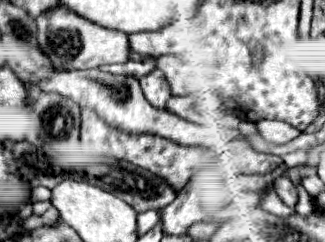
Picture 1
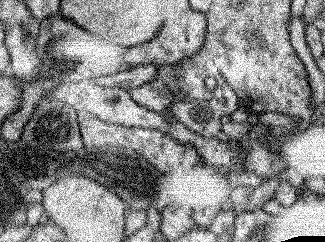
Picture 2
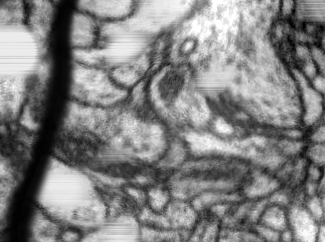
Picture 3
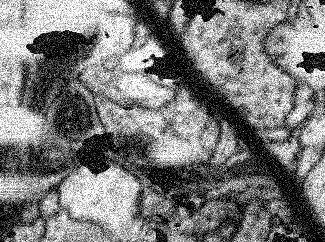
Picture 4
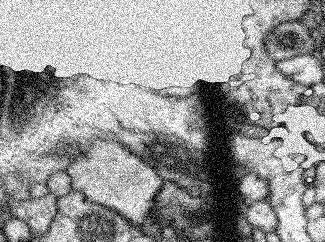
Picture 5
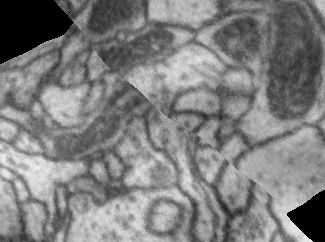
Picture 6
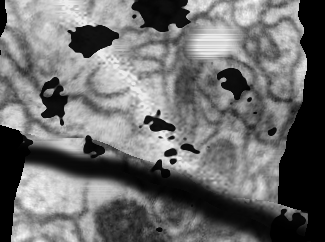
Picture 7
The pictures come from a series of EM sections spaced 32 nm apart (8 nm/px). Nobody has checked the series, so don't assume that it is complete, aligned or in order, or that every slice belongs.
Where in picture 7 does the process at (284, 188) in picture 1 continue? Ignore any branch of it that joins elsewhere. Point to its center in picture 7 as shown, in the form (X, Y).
(248, 10)

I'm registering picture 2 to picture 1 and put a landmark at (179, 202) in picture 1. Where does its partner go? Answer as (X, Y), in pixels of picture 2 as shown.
(174, 208)

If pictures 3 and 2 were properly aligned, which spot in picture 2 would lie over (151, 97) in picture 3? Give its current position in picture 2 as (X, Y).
(184, 123)

